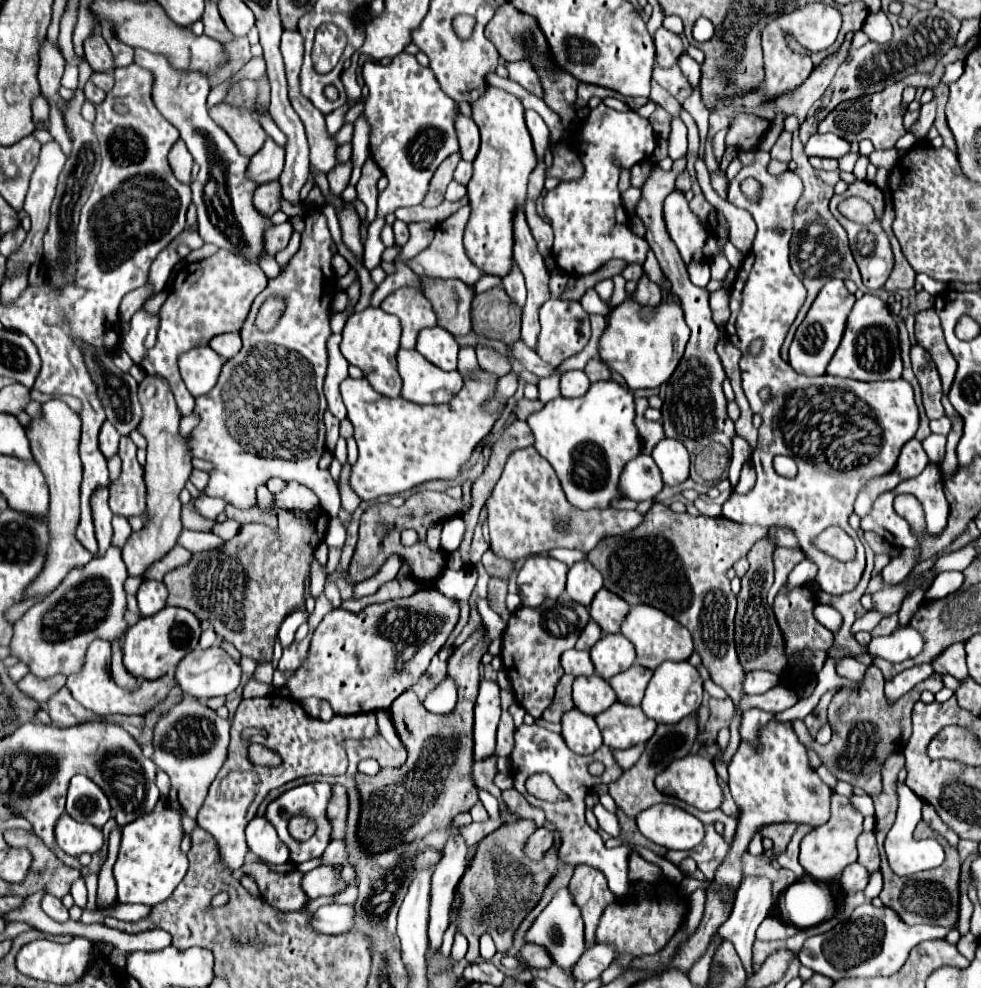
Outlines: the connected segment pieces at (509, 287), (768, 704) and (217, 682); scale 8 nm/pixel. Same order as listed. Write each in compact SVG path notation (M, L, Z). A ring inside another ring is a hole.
M513 264L513 272L509 272L509 276L505 276L503 288L505 288L505 292L509 294L509 298L519 308L525 306L525 296L527 296L527 292L525 292L525 280L523 280L521 272L517 272L517 266L515 264Z
M777 684L775 688L767 690L765 694L759 694L759 696L741 696L739 700L739 710L745 712L749 708L761 708L765 712L773 712L773 714L779 714L787 708L791 708L793 704L797 702L797 694L795 692L789 692L789 688Z
M211 646L207 650L189 652L179 664L175 672L175 680L183 694L193 698L211 698L211 696L227 696L239 686L241 668L239 664L219 646Z

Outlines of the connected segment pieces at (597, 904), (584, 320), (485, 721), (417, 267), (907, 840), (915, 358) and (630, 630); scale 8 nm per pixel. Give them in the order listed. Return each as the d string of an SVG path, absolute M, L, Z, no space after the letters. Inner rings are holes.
M579 864L575 868L569 888L573 892L577 906L581 908L583 922L585 922L585 942L587 942L587 948L591 948L597 920L601 918L601 912L605 904L609 904L611 900L609 896L613 896L613 892L609 892L605 876L597 868L587 864Z
M549 298L539 310L539 320L541 320L541 332L539 332L539 340L537 340L535 352L539 354L539 358L543 362L551 364L553 368L557 368L569 356L581 352L585 348L585 344L589 342L589 338L591 338L589 314L581 308L579 302L561 300L561 298L557 298L557 300Z
M481 680L479 696L475 702L475 746L473 760L485 760L495 754L495 732L501 716L499 706L499 686L491 680Z
M463 206L459 208L455 214L451 214L447 220L443 220L437 230L435 230L435 238L433 242L421 252L417 254L415 258L411 258L407 262L407 266L411 266L411 270L417 274L417 276L433 276L433 278L459 278L463 280L465 284L473 286L481 276L483 272L465 256L465 250L463 250L463 230L465 230L465 224L467 224L467 218L469 218L469 206Z
M897 782L897 796L899 796L897 820L895 820L895 824L893 824L893 828L889 830L887 840L885 840L885 852L887 852L887 858L889 858L891 870L893 870L897 876L911 876L911 874L915 874L915 872L933 870L933 868L941 866L945 859L945 852L939 842L934 839L933 844L933 842L929 842L929 840L915 840L915 838L913 838L913 830L915 830L917 822L921 820L923 802L921 802L903 782Z
M915 344L911 348L911 362L913 362L913 372L921 384L921 390L923 390L923 406L925 406L927 416L931 420L941 418L945 414L945 410L941 404L941 396L943 396L941 378L939 378L935 364L931 364L929 354L919 344Z
M649 604L631 606L629 614L625 616L625 620L621 624L621 634L625 638L629 638L631 644L635 646L637 664L645 666L649 670L655 670L665 660L681 662L681 660L687 660L693 654L693 640L691 640L689 630L685 626L677 624L677 620L673 620L665 612L661 612L661 610L657 610Z

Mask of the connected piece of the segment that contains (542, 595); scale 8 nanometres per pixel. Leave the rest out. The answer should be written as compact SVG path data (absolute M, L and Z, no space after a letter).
M543 554L529 556L517 574L517 586L523 604L537 608L547 596L559 598L565 592L567 570L569 566L555 558Z

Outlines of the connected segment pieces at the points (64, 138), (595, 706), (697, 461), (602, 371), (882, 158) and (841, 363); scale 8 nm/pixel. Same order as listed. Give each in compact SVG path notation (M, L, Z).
M49 104L49 106L51 106L51 112L49 112L49 132L61 144L63 152L69 156L69 136L67 136L67 130L65 130L65 124L63 124L63 118L61 118L61 112L57 112L57 106L55 104Z
M579 676L573 682L573 700L583 714L597 716L601 710L607 710L617 702L617 696L607 680L601 676Z
M683 157L674 161L671 172L663 172L657 164L653 164L651 176L647 178L647 182L643 184L643 198L635 210L635 214L643 220L647 234L645 240L651 246L651 250L655 252L663 274L671 280L673 288L671 292L675 296L679 296L681 304L683 304L683 312L685 312L685 320L687 326L691 328L691 338L685 350L685 356L681 358L679 366L675 368L675 372L671 374L669 382L667 382L667 396L661 408L661 422L665 428L665 436L679 440L691 458L691 478L697 484L703 486L715 486L719 480L727 478L729 472L729 456L731 456L731 438L735 434L733 428L733 420L727 416L727 398L723 394L723 380L725 380L725 372L721 366L721 360L715 352L715 344L719 342L719 328L715 326L715 322L711 320L711 308L709 308L709 292L705 288L699 288L695 284L691 284L687 268L673 244L673 240L669 240L665 222L663 222L663 200L667 198L667 194L671 194L675 190L675 178L681 174L687 164L687 158Z
M591 359L584 368L585 374L589 376L590 382L599 382L599 380L611 380L609 368L599 359Z
M889 148L889 150L873 150L869 158L871 158L871 164L873 164L873 166L891 170L893 164L897 164L899 150L897 150L897 148Z
M865 294L861 300L855 302L855 308L847 320L845 336L827 366L827 374L843 376L853 380L897 380L901 378L903 362L901 362L901 348L899 348L899 328L889 310L889 306L873 296Z

